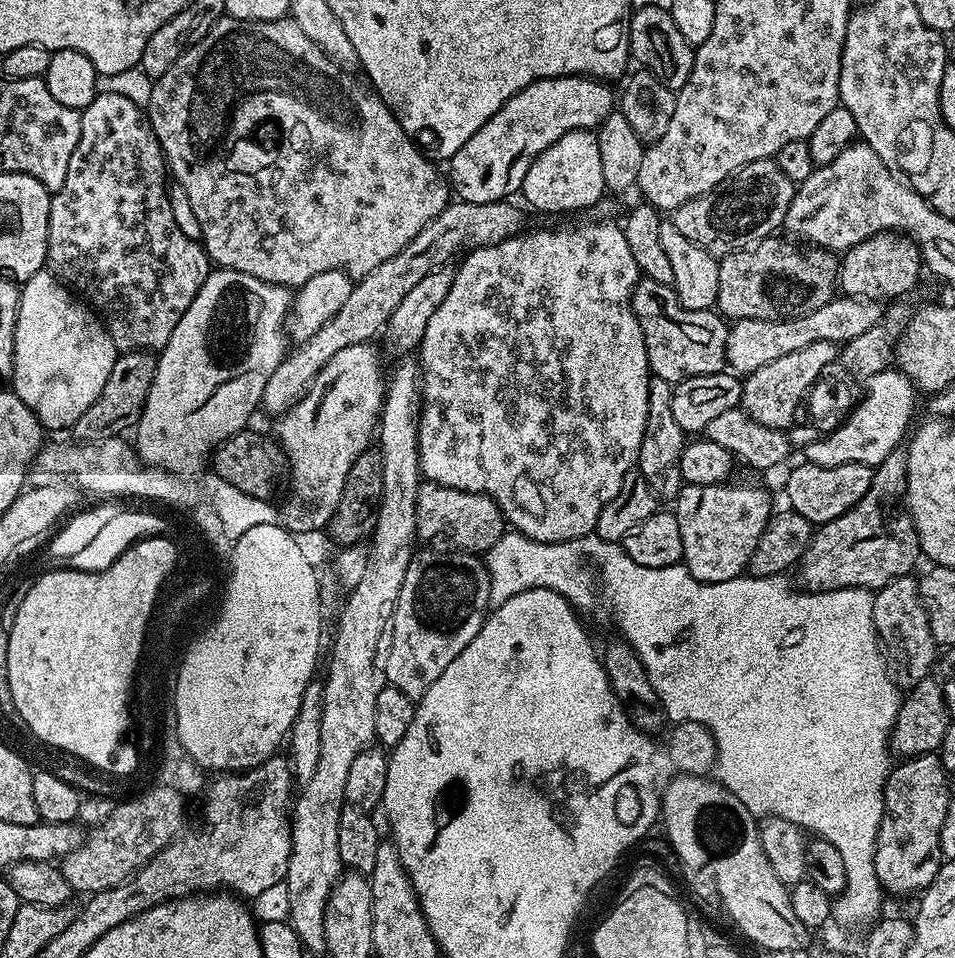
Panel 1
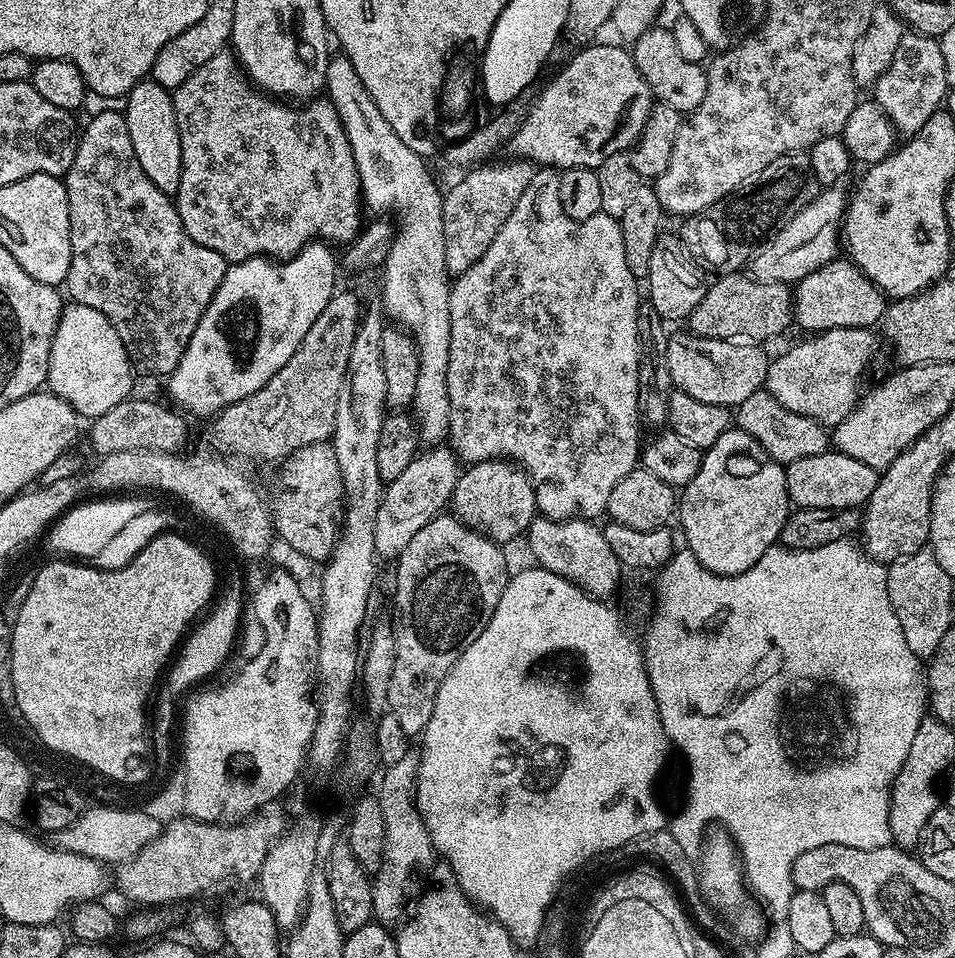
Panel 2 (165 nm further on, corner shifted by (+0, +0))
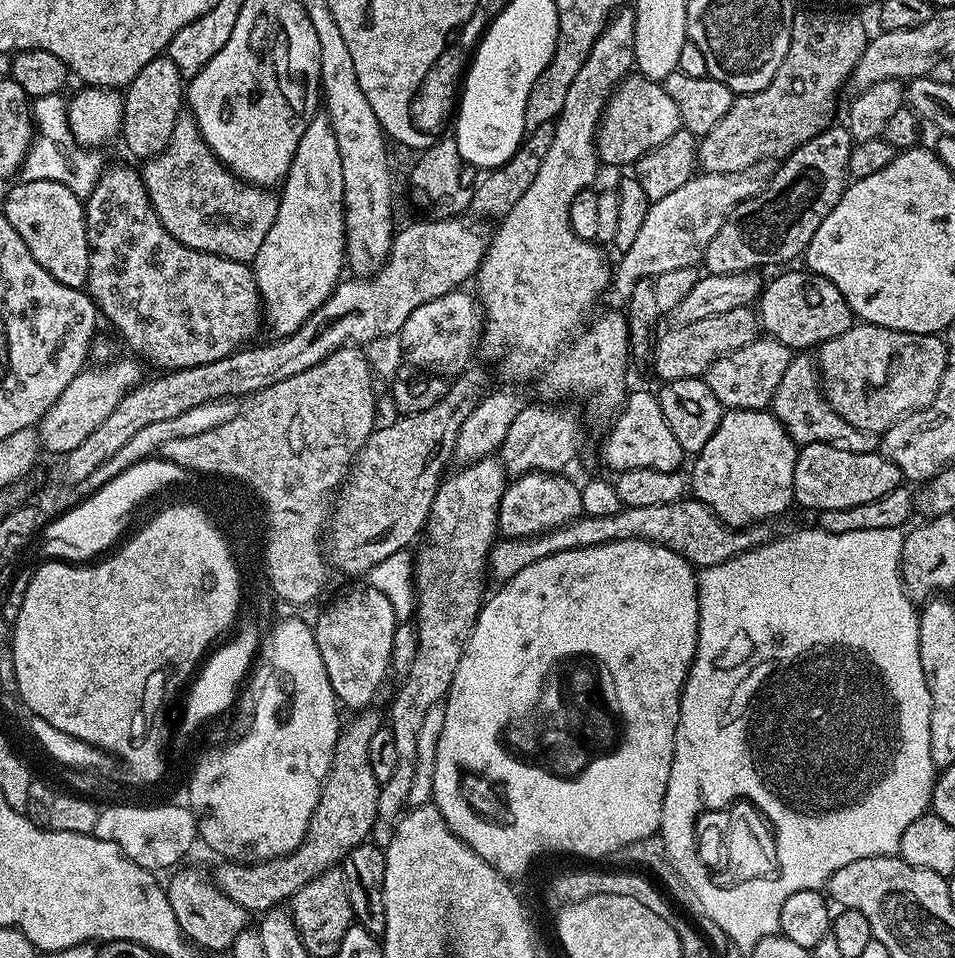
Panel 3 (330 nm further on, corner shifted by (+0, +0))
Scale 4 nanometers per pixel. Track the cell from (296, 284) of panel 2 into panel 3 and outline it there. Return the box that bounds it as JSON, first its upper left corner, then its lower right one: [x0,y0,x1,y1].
[250,114,346,338]

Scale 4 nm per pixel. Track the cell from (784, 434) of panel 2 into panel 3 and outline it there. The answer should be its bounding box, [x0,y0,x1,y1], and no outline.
[770,355,877,454]

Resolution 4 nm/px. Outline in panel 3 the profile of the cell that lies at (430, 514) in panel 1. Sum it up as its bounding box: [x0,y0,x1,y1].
[498,402,580,477]

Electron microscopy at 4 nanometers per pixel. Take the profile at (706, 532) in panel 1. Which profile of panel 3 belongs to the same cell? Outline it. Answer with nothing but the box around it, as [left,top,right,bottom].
[690,408,798,528]

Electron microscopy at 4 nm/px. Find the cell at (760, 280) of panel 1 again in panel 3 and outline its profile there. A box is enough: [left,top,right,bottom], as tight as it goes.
[656,307,762,382]

